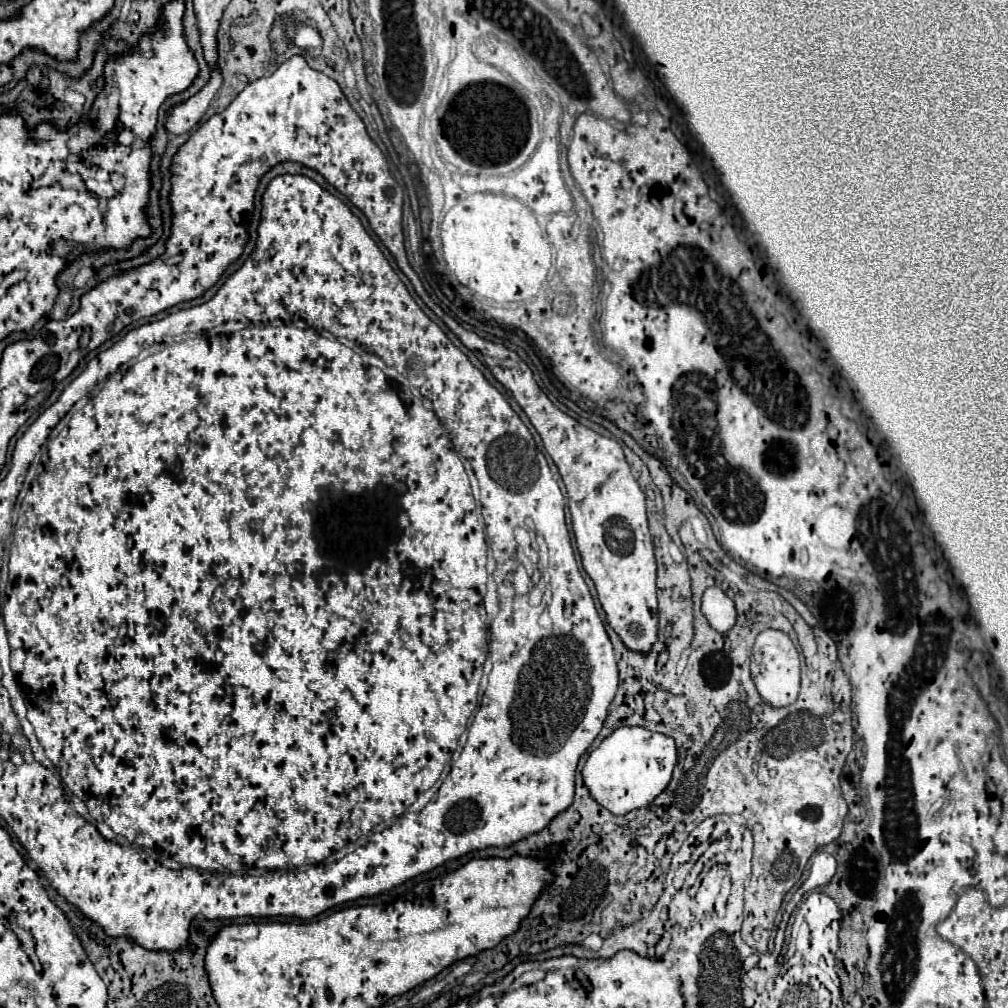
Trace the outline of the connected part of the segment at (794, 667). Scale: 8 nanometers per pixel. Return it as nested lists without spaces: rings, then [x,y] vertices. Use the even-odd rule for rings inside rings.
[[[763,630],[756,637],[751,656],[751,676],[761,698],[771,706],[787,706],[799,692],[799,652],[791,638],[781,630]]]

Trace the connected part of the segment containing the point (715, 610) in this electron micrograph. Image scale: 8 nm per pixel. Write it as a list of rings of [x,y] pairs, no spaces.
[[[711,586],[703,594],[703,614],[707,616],[709,624],[717,632],[727,632],[735,624],[735,606],[733,600],[717,586]]]

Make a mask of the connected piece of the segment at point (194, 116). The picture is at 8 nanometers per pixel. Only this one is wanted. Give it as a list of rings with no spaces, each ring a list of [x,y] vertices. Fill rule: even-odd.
[[[211,74],[211,82],[193,98],[189,98],[187,102],[175,106],[169,110],[165,128],[171,134],[185,134],[189,132],[205,114],[209,100],[213,98],[213,94],[217,92],[217,88],[221,86],[221,74]]]

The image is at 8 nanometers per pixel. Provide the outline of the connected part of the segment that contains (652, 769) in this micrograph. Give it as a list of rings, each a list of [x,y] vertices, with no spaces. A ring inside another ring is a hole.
[[[621,726],[617,728],[613,734],[609,734],[587,758],[581,774],[585,784],[589,784],[589,794],[591,798],[605,806],[609,812],[613,814],[627,814],[631,810],[637,808],[645,808],[649,806],[671,782],[671,772],[675,768],[677,762],[677,752],[675,752],[675,742],[673,738],[659,734],[659,732],[651,732],[647,728],[637,728],[637,726]]]

